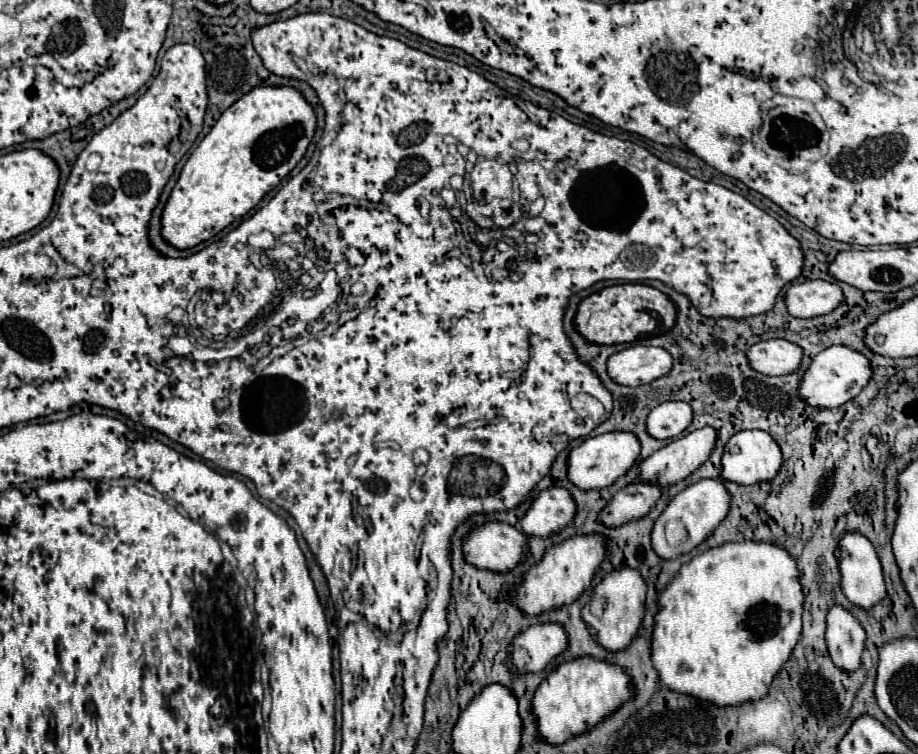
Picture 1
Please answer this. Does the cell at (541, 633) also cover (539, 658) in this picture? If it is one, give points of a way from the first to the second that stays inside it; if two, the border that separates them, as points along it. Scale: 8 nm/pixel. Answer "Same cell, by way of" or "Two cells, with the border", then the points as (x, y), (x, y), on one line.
Same cell, by way of (540, 646)

